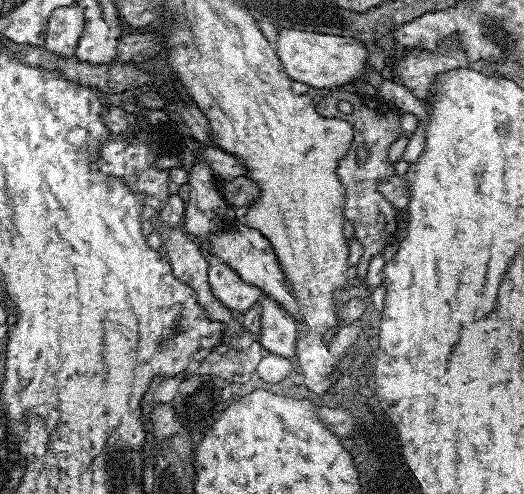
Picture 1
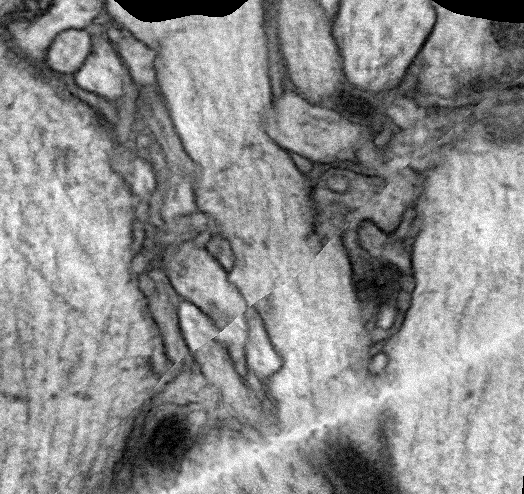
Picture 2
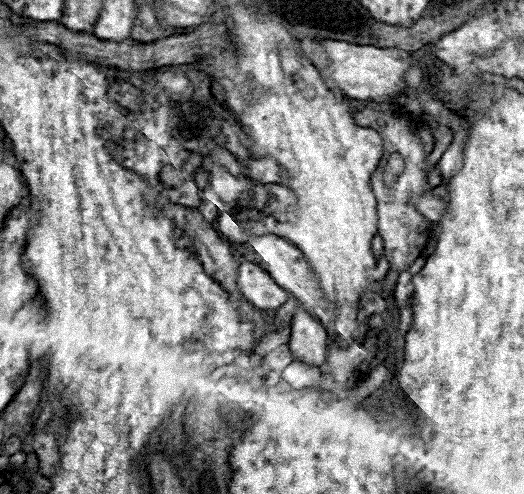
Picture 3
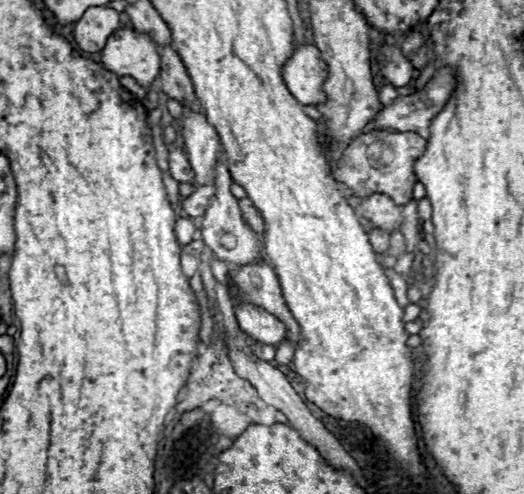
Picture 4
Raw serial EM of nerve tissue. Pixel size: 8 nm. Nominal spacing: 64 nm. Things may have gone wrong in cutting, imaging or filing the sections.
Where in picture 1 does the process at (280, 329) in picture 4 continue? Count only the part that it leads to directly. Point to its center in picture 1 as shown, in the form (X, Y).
(233, 294)

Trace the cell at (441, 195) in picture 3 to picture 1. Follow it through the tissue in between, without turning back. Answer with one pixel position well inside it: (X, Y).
(393, 189)

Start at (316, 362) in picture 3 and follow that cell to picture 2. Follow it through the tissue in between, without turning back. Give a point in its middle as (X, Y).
(261, 360)

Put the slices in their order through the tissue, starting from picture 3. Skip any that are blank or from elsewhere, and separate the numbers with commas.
3, 1, 2, 4

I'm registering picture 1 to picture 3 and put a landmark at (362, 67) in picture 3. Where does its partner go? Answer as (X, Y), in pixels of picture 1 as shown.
(326, 56)

